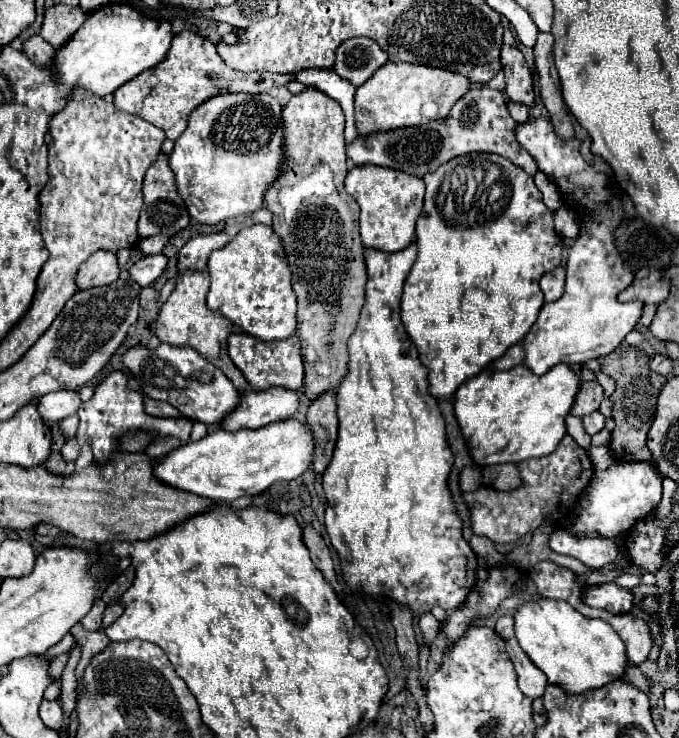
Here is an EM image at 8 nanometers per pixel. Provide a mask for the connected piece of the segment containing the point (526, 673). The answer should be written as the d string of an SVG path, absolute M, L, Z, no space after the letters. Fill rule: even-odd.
M516 638L506 640L506 650L512 656L512 662L516 666L516 674L518 674L518 684L520 690L532 698L540 698L544 694L544 688L548 684L546 676L542 670L538 670L532 660L522 652L522 648L518 646Z

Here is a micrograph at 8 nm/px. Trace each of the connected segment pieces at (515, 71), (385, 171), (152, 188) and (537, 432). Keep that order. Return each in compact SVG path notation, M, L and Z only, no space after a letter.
M510 46L502 48L502 70L504 70L504 80L506 80L504 94L512 102L532 106L534 104L532 72L518 48L510 48Z
M354 166L346 176L346 192L360 206L360 236L366 248L382 252L398 252L414 240L416 220L422 214L424 180L406 176L406 172L394 172L394 168Z
M160 154L158 160L148 168L146 178L144 178L144 206L140 212L140 220L138 220L138 234L140 238L150 238L150 236L174 236L176 232L180 232L182 228L186 228L190 224L190 214L186 212L186 204L182 204L182 198L178 196L178 186L174 180L174 174L168 166L168 154Z
M566 364L550 368L546 374L530 374L526 366L504 372L484 370L464 382L454 396L454 412L462 436L468 440L472 458L482 464L506 464L528 458L542 458L554 452L566 434L564 418L578 392L580 378Z

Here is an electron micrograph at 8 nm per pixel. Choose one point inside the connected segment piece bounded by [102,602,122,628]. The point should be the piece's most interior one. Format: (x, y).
(114, 610)

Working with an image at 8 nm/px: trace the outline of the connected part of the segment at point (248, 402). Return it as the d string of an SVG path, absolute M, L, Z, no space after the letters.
M268 388L260 392L246 390L242 394L242 404L238 404L220 426L226 430L262 428L270 422L284 420L286 416L290 418L300 408L300 394L300 390L288 388Z

